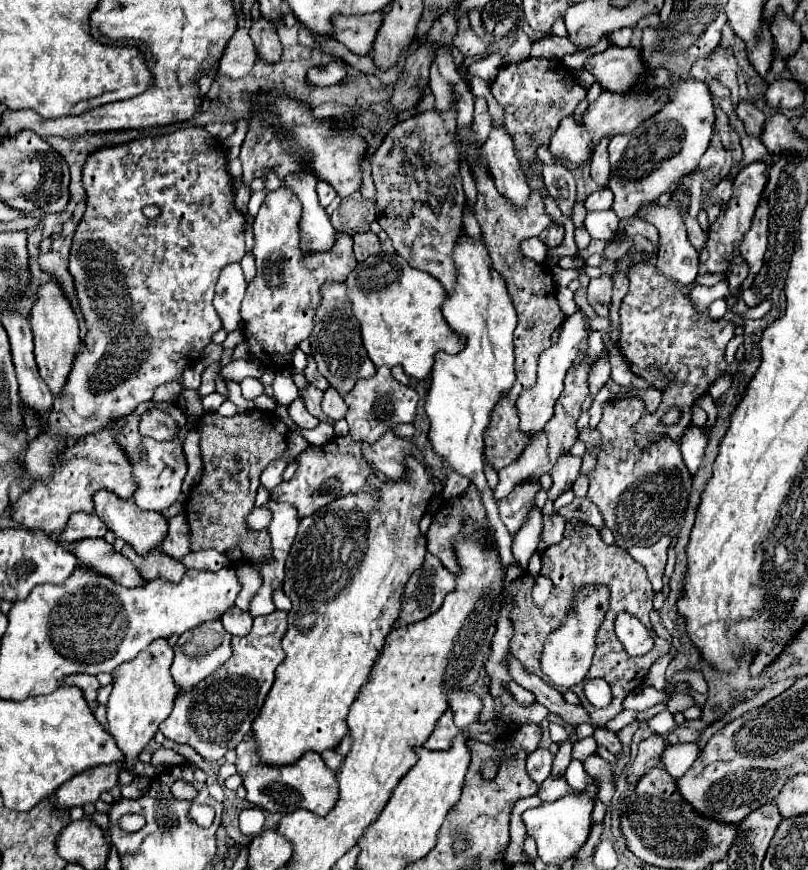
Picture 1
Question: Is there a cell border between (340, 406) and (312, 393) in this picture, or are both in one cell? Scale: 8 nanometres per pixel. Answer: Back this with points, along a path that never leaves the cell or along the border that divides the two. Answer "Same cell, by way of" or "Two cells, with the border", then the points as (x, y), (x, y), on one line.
Two cells, with the border (324, 391), (321, 408), (332, 421), (335, 421)

